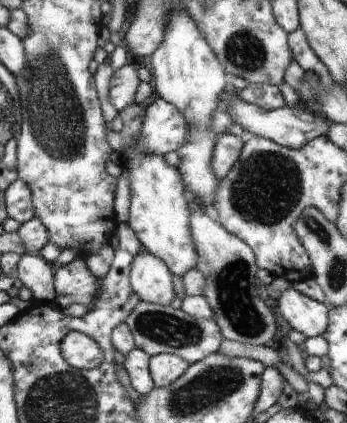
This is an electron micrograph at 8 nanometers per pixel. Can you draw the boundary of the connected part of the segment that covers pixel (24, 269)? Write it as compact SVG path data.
M23 253L16 272L23 285L31 291L33 300L51 303L59 299L54 288L55 267L41 255Z

